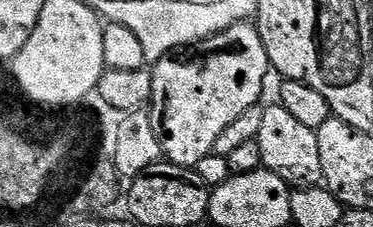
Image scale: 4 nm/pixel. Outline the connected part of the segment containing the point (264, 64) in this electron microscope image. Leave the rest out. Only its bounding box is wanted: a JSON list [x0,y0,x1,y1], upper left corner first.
[149,22,271,168]

